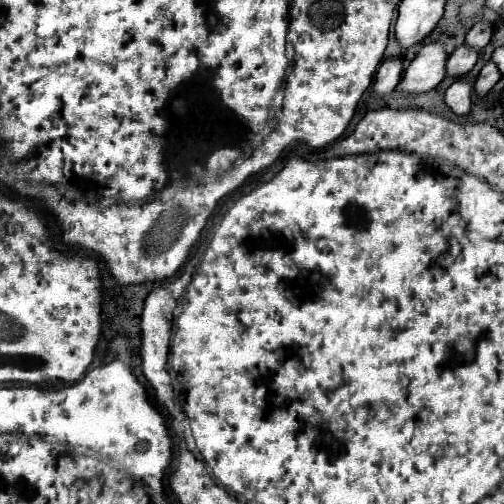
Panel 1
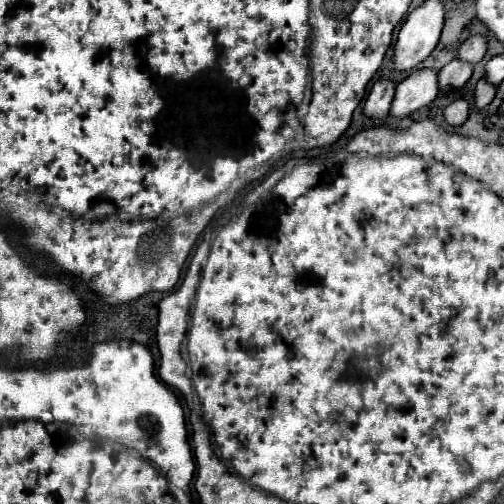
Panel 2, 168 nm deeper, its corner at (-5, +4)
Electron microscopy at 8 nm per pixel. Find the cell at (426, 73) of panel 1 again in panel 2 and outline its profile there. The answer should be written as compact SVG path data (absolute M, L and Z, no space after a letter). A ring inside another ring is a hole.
M423 69L423 71L411 73L407 79L403 79L397 85L389 115L403 119L403 117L419 111L421 107L429 105L437 97L437 93L439 93L437 71Z

